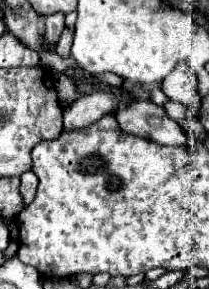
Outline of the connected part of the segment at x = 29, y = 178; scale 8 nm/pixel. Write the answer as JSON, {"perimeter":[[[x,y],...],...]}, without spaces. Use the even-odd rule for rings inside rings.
{"perimeter":[[[29,170],[29,172],[25,172],[25,174],[21,176],[21,194],[23,194],[25,206],[33,200],[35,190],[37,190],[37,176]]]}

